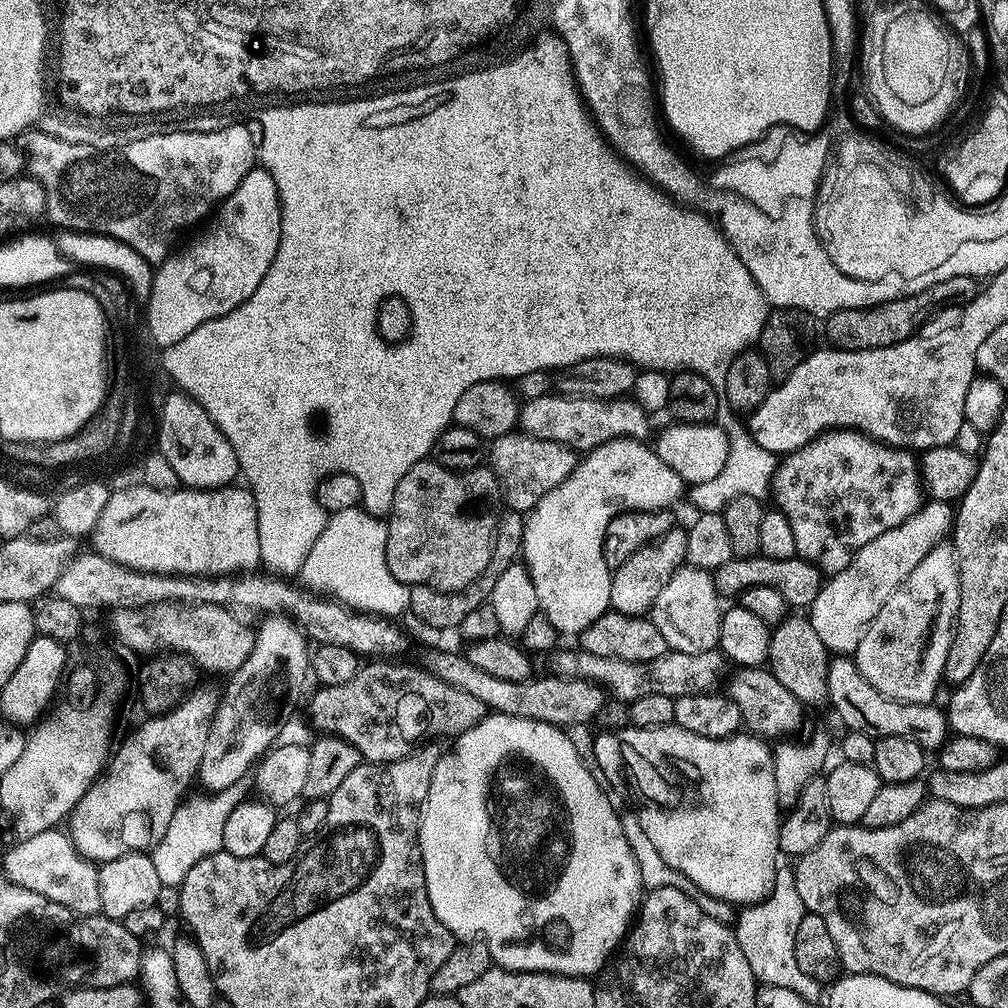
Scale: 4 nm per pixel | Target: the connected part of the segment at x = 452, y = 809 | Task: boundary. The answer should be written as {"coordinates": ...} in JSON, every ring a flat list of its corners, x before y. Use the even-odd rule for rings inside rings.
{"coordinates":[[497,712,485,716,482,722,478,722,478,726,455,737,453,744,456,745,449,752,447,749,434,766,428,797,422,805,420,856,424,860,430,906,438,922,446,925,453,936,464,942,483,942,490,950,493,961,509,972,550,972,554,976,592,978,613,959,614,953,627,937,642,903,642,885,639,864,623,834,617,809,612,809,612,804,608,801,609,793,602,787,593,769,584,765,575,742,564,732,567,731,563,727,554,724,530,718,514,718]]}

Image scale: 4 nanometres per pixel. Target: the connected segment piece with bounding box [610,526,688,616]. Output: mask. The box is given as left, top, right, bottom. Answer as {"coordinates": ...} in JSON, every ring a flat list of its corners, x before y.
{"coordinates":[[674,526,666,534,662,534,654,542,642,546,638,554,630,554,622,566,612,573,610,586,610,602,612,608,627,616,643,616,651,613,654,598,658,598,662,586,670,582,670,578,686,561,687,531,683,527]]}

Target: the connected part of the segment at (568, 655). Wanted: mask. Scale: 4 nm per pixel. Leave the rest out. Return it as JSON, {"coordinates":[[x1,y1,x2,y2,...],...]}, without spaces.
{"coordinates":[[556,650,547,657,553,673,578,680,591,680,600,685,609,697,625,702,638,698,646,698,646,694,666,694,673,698,686,694,698,694,715,689,716,678,720,670,722,656,719,651,702,654,682,654,669,650,662,658,654,658,650,662,626,662,622,658,598,658,598,654,590,654,583,650,576,652,560,652]]}

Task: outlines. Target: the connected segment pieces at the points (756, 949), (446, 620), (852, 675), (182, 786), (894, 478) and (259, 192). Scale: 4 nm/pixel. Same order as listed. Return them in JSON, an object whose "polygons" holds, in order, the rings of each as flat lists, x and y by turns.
{"polygons":[[[780,866,768,897,739,909,734,931,742,954,746,954,746,962,750,962,750,970,761,985,786,986,786,990,794,990,794,994,816,1006,822,1000,821,981,810,978,810,974,802,974,798,958,794,958,794,934,798,934,798,922,802,922,805,911,802,898,798,898,795,871]],[[501,511,496,520,496,542,492,546,492,557,486,566,486,570,482,570,482,574,478,578,474,578,474,582,470,582,470,586,466,586,457,592,439,592,436,588,430,586,411,585,407,611,426,626,449,630,459,629,462,618,469,616,473,610,478,610,478,606,491,601,494,582,498,582,502,570,506,570,510,565,521,559,524,547,524,521,525,517,519,512]],[[840,654,828,661,828,704,840,715,845,729,864,732,867,736,901,736,918,742,926,750,939,750,949,739,950,725,943,707,931,704,904,704,900,700,888,700,858,670,855,659]],[[197,687,174,710,164,712,160,716,148,716,145,724,140,724,111,753,106,767,93,782,86,794,74,806,66,820,66,832,71,836,72,844,83,854,84,859,103,862,122,858,131,852,147,853,155,849,156,843,166,834,166,826,170,826,170,818,174,818,174,810,185,799,192,780,197,779,202,762,202,754,206,751,208,727,216,713,218,692,212,688]],[[855,430,821,432,806,446,787,453,772,475,770,496,776,499,775,507,794,529,796,555,816,565,824,574,846,570,854,554,862,550,866,542,874,542,878,534,902,526,906,518,920,511,926,500,920,466,911,451,894,448]],[[263,166,251,168,246,178,238,182,238,190,225,198,212,222,212,229,201,240,194,241,189,248,181,247,155,269,146,305,146,323,151,343,156,343,157,349,182,342,198,326,230,314,230,310,242,306,258,290,258,282,266,278,266,270,270,270,270,262,278,254,282,234,280,199,274,178]]]}

